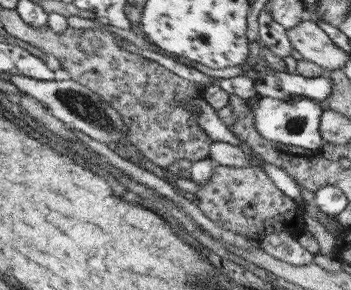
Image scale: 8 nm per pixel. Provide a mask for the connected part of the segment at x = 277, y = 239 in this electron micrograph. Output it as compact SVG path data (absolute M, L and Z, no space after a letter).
M285 231L267 235L259 239L258 243L258 247L262 248L272 257L297 266L309 264L315 256L315 254L302 247L292 235Z

